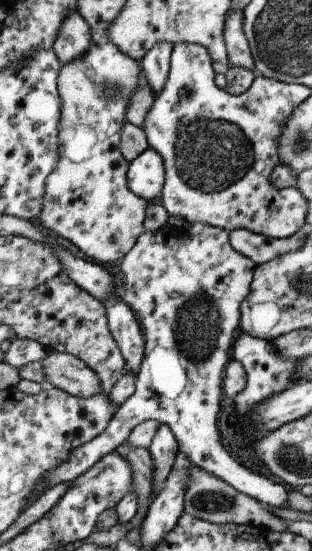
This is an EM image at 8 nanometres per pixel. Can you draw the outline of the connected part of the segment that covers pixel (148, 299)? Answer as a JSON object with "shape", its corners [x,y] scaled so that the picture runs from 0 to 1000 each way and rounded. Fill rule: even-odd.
{"shape":[[[532,405],[500,419],[458,417],[429,448],[391,466],[378,485],[397,503],[391,539],[381,541],[433,572],[439,586],[455,593],[452,604],[462,615],[462,648],[429,686],[429,710],[378,739],[353,764],[340,768],[340,775],[301,797],[234,815],[205,840],[141,858],[147,866],[141,891],[103,913],[170,882],[231,873],[276,851],[288,851],[308,837],[321,837],[333,826],[365,820],[436,771],[494,762],[545,779],[564,797],[571,819],[609,837],[609,842],[699,866],[718,877],[731,877],[744,887],[821,906],[853,920],[910,922],[920,886],[763,842],[712,811],[692,779],[692,753],[712,715],[705,708],[712,670],[737,650],[744,623],[753,623],[766,601],[766,554],[798,530],[817,477],[798,466],[753,456],[731,441],[731,421],[715,416],[644,405],[596,410]]]}

